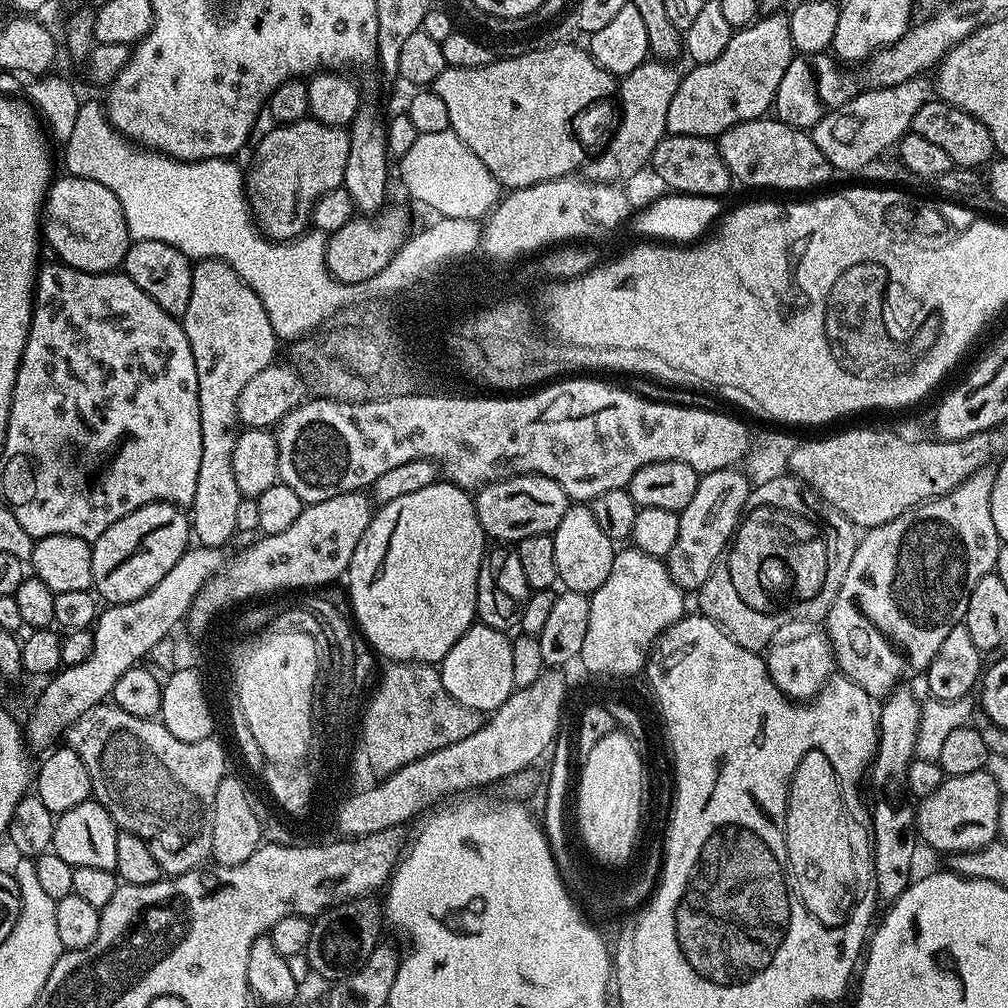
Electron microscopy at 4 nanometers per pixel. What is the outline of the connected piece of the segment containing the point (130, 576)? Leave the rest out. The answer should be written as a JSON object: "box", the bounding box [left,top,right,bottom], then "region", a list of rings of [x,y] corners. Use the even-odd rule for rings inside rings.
{"box":[92,502,193,605],"region":[[[163,502],[142,506],[105,528],[108,529],[101,536],[99,533],[92,544],[92,588],[109,605],[134,602],[154,590],[174,570],[193,539],[189,513],[181,505]]]}

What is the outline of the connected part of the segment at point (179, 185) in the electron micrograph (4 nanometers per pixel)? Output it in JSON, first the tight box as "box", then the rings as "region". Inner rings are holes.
{"box":[102,138,354,337],"region":[[[125,138],[116,140],[116,164],[108,164],[108,168],[104,168],[102,186],[110,190],[116,188],[114,194],[118,202],[122,202],[122,210],[128,223],[128,235],[132,240],[166,242],[182,250],[182,254],[196,262],[225,260],[256,291],[262,306],[266,306],[277,337],[304,336],[315,328],[323,329],[332,320],[331,316],[340,311],[348,299],[352,300],[354,296],[351,287],[339,284],[328,273],[328,263],[324,261],[325,233],[308,230],[302,238],[287,242],[268,239],[256,227],[246,195],[246,176],[243,171],[240,173],[236,162],[232,158],[175,160],[173,156],[137,146]]]}

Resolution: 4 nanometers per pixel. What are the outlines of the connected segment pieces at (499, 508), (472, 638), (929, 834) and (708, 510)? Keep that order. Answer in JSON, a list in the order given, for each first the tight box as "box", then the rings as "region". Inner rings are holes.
[{"box":[475,476,570,542],"region":[[[511,476],[505,480],[494,480],[475,493],[476,513],[485,537],[496,542],[519,542],[532,535],[549,535],[556,531],[558,522],[570,507],[568,495],[545,476]]]},{"box":[440,622,516,714],"region":[[[476,622],[472,627],[450,646],[450,650],[440,661],[440,677],[442,686],[462,706],[473,708],[481,714],[491,714],[510,698],[516,688],[514,682],[514,654],[512,653],[512,640],[501,629],[491,628]]]},{"box":[915,770,1000,852],"region":[[[981,770],[965,776],[950,776],[934,794],[923,797],[916,809],[915,831],[919,839],[940,852],[976,852],[993,843],[998,836],[998,810],[1000,809],[1000,784]]]},{"box":[666,466,750,590],"region":[[[733,466],[703,473],[694,490],[694,498],[690,498],[690,506],[680,512],[678,542],[674,542],[674,548],[670,550],[666,563],[673,582],[681,590],[699,590],[706,578],[710,578],[710,570],[714,570],[714,566],[736,535],[748,508],[750,491],[750,483],[748,484],[747,478],[740,470],[739,467]]]}]

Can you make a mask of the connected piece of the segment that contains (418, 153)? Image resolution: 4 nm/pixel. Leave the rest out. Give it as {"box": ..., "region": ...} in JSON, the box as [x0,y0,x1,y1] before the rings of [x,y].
{"box":[399,130,502,221],"region":[[[449,130],[438,134],[417,135],[414,146],[406,150],[404,156],[399,157],[400,176],[404,179],[404,188],[420,204],[425,204],[428,208],[433,208],[437,217],[449,216],[450,218],[474,219],[479,221],[487,217],[488,213],[496,207],[502,196],[502,186],[482,166],[478,154],[474,154],[463,142],[456,137],[456,133]]]}

